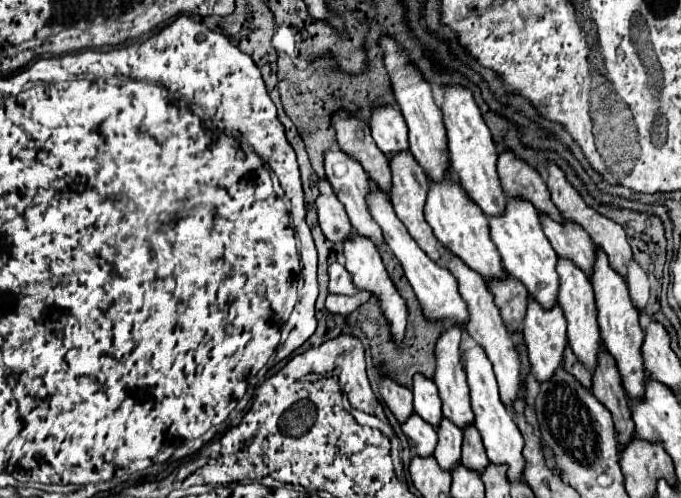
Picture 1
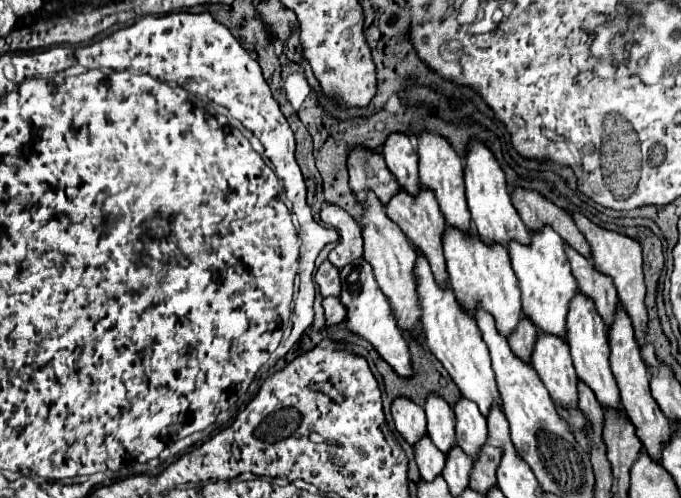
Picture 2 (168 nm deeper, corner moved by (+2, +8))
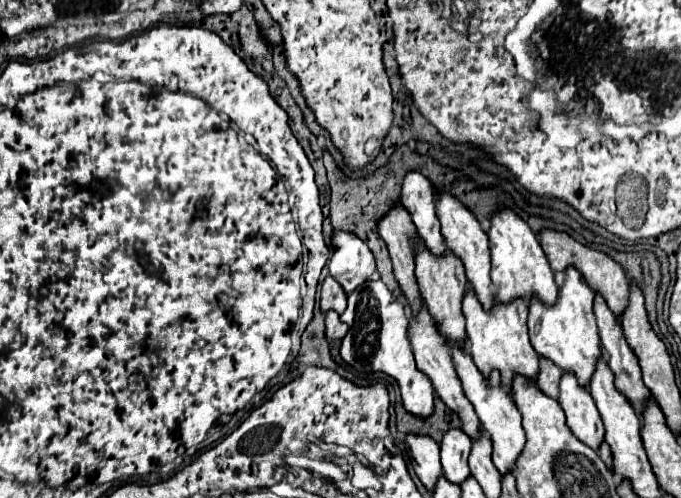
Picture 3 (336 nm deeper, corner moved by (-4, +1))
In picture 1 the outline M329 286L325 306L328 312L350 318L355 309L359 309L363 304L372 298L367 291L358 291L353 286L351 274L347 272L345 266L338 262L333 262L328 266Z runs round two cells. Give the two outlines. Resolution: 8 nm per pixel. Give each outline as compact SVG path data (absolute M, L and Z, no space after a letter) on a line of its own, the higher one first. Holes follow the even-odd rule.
M333 262L328 266L329 294L340 294L345 296L355 296L358 292L353 286L351 274L347 272L345 266L341 266L338 262Z
M358 291L355 296L328 294L325 306L331 314L343 316L345 319L348 319L352 312L355 312L355 309L359 309L371 298L371 293L367 291Z

